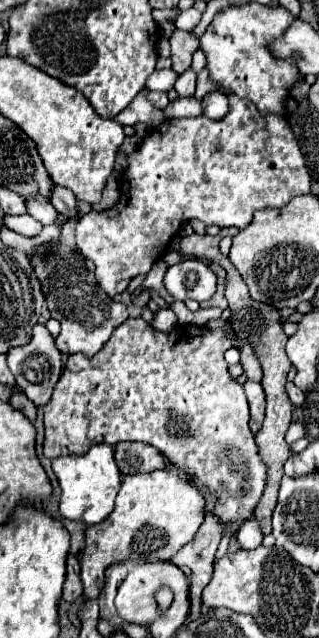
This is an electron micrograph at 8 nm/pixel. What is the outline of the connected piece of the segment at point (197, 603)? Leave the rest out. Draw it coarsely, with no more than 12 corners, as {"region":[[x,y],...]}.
{"region":[[207,514],[195,538],[169,560],[189,568],[191,620],[211,578],[221,524]]}

